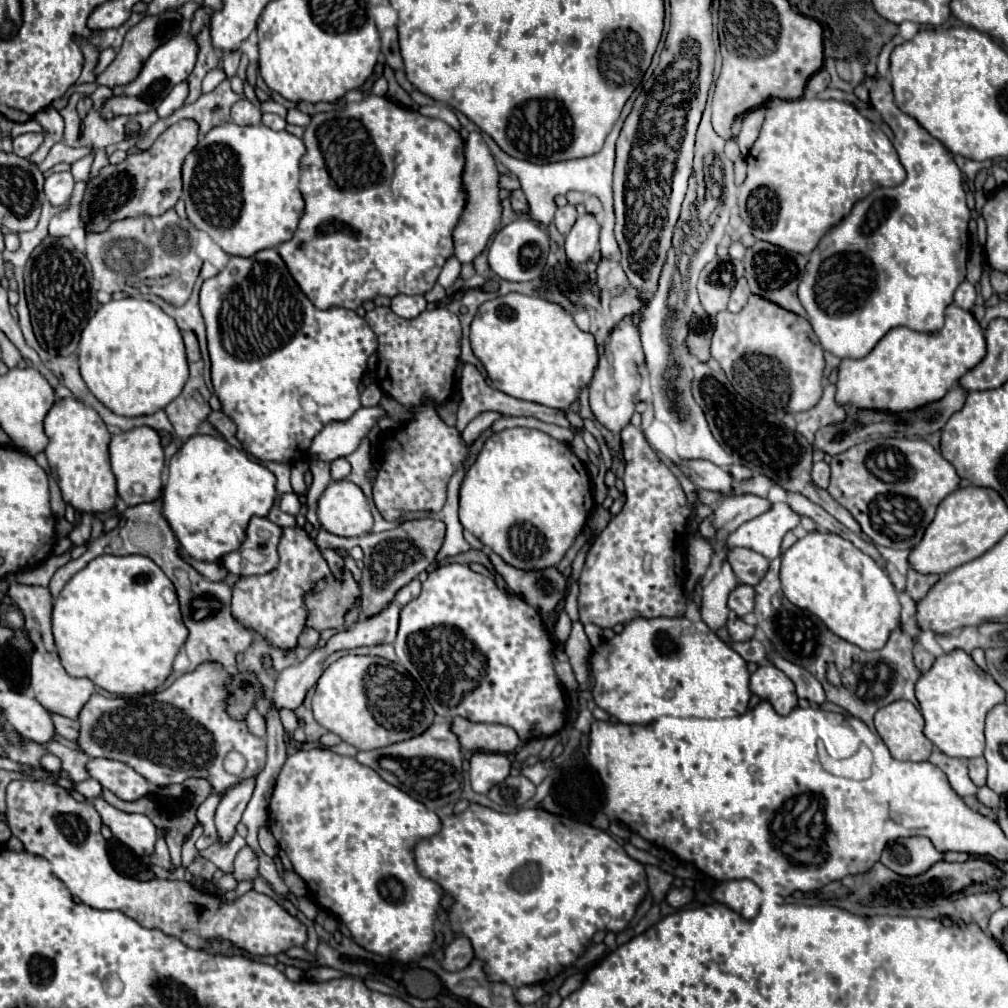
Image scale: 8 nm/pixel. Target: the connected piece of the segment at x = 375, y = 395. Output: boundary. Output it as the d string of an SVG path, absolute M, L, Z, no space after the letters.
M368 385L364 391L362 391L362 405L364 407L376 407L380 403L380 397L382 397L382 391L378 385Z

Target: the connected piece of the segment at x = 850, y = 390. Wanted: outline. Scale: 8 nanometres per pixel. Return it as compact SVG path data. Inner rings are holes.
M950 305L946 309L946 323L936 333L918 333L908 327L890 329L878 345L862 359L842 359L838 367L838 383L836 383L836 403L852 405L852 407L874 407L874 411L914 411L914 407L924 407L926 403L934 403L950 391L970 369L974 369L986 355L986 341L982 327L972 317L970 311Z

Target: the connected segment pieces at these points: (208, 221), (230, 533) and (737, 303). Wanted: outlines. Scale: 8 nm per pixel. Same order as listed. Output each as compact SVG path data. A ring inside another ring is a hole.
M230 121L202 135L196 149L186 157L182 167L182 181L184 181L182 199L186 203L188 221L194 227L206 231L226 253L206 233L200 233L196 253L204 261L210 261L214 267L224 269L230 255L250 257L262 249L278 247L284 241L292 239L298 227L298 219L302 217L302 211L304 211L304 199L298 189L300 159L304 153L306 153L306 147L302 139L294 137L288 131L274 131L266 125L240 127Z
M194 435L172 457L162 493L162 515L182 549L200 561L220 561L244 541L250 517L266 517L276 499L276 477L222 437Z
M744 279L737 280L736 285L734 285L734 291L732 291L732 295L730 295L728 309L730 309L732 313L738 313L738 311L744 307L748 295L750 295L750 289L748 289L746 281L744 281Z

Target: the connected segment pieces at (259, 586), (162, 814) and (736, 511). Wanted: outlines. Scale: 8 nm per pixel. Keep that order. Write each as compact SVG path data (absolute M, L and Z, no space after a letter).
M300 525L282 529L278 555L280 555L280 563L274 571L270 571L266 575L258 575L258 577L240 577L236 581L236 585L232 587L232 615L238 623L242 623L242 627L260 635L268 645L290 651L298 645L298 635L306 627L306 591L310 591L310 587L314 587L314 583L318 583L318 579L328 579L332 575L332 571L330 571L324 555L320 553L316 541Z
M192 777L192 779L186 779L184 783L180 785L172 785L172 787L164 787L160 793L150 793L142 799L136 799L134 803L126 803L124 799L118 799L112 791L104 791L102 797L122 809L122 811L128 811L128 813L142 813L146 815L150 821L156 823L156 827L162 827L162 829L168 829L168 835L166 835L166 843L168 843L168 849L172 853L172 867L168 869L170 873L174 873L178 867L180 867L180 847L184 843L184 837L192 831L192 827L196 825L196 809L198 805L212 793L212 787L210 787L210 781L208 779L198 779L198 777Z
M732 495L732 497L726 497L722 501L722 505L718 509L714 509L714 513L710 517L712 525L716 529L716 535L712 539L708 539L708 543L714 549L724 547L726 537L732 531L736 531L742 523L750 521L752 517L762 515L768 507L770 507L770 501L762 499L762 497L756 497L756 495L738 495L738 497Z

